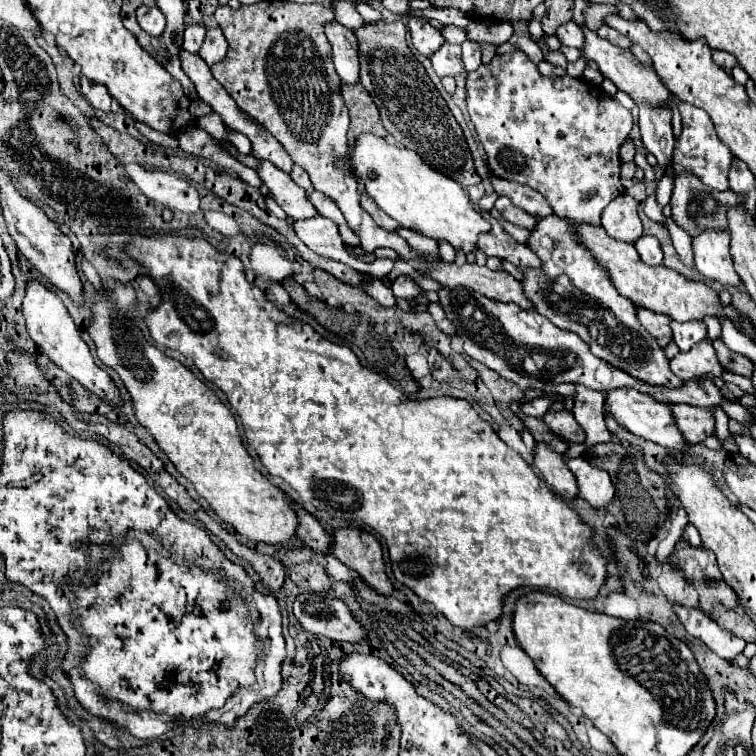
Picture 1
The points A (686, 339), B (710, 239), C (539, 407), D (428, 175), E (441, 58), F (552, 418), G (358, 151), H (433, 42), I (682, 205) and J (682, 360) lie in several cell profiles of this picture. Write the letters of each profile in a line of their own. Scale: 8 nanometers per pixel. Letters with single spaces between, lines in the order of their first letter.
A
B
C
D G
E
F
H
I
J

